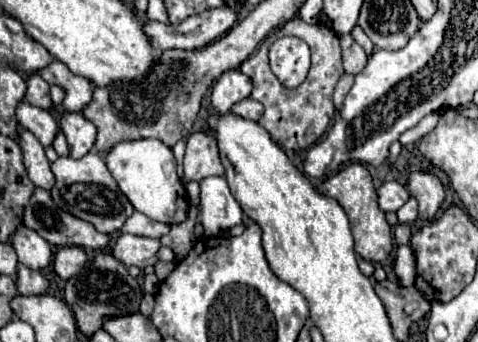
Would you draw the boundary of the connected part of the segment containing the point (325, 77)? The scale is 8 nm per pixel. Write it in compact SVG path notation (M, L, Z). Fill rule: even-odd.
M293 17L283 27L279 27L273 35L269 35L259 45L259 49L243 65L240 65L240 70L245 75L249 75L251 81L253 81L251 99L263 103L263 107L265 107L265 113L259 119L259 125L269 131L269 135L271 135L271 139L275 139L275 143L279 143L281 147L293 149L293 151L305 151L325 133L325 129L327 129L327 125L329 125L329 121L333 117L333 111L335 111L333 89L335 89L337 81L343 75L339 37L327 25L323 25L323 23L309 25L303 19ZM285 35L299 37L311 47L311 67L307 79L295 89L283 87L277 81L277 77L274 76L269 65L268 46L275 39L285 37Z

